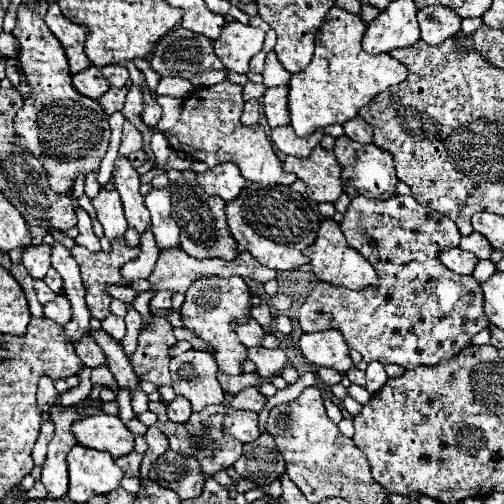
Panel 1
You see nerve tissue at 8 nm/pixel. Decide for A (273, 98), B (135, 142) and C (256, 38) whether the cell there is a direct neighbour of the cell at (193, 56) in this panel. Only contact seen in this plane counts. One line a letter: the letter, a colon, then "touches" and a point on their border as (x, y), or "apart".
A: apart
B: apart
C: touches (217, 55)

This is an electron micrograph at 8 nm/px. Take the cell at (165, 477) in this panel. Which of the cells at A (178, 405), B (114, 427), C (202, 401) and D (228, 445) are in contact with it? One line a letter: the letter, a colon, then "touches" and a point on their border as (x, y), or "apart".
A: apart
B: apart
C: apart
D: touches (190, 456)

